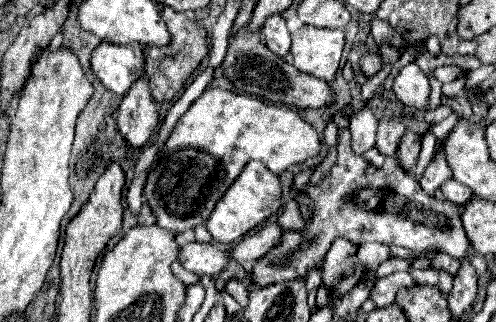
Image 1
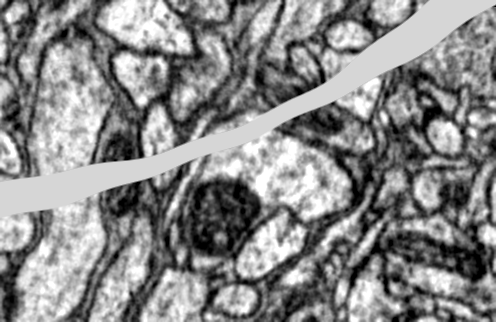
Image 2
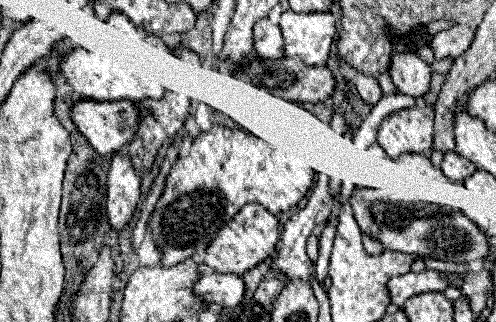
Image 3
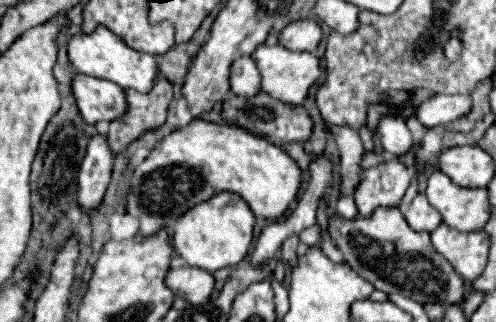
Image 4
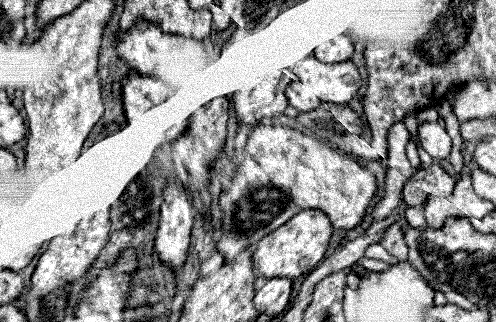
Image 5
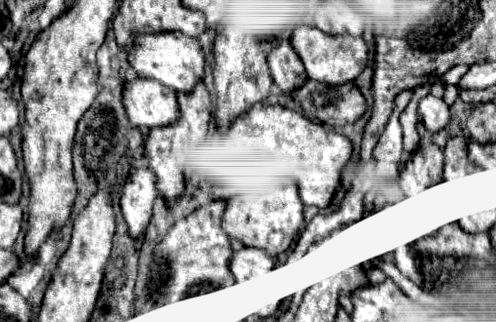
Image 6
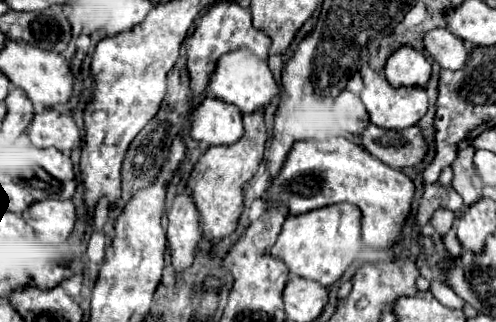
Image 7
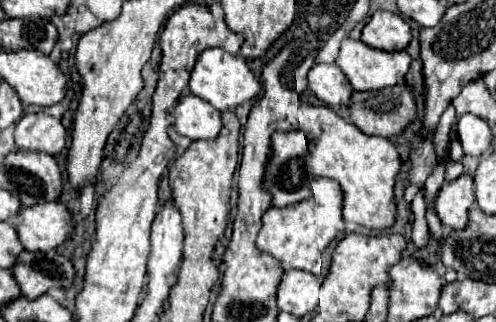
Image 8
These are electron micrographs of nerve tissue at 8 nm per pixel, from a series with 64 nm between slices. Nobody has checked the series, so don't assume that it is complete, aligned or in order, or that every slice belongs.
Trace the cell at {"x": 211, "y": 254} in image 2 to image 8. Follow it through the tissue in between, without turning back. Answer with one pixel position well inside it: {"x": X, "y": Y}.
{"x": 311, "y": 139}

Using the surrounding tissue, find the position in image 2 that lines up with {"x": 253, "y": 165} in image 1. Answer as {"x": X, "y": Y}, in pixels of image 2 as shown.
{"x": 278, "y": 208}

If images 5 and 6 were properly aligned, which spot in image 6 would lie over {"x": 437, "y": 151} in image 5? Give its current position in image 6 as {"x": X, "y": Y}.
{"x": 430, "y": 117}

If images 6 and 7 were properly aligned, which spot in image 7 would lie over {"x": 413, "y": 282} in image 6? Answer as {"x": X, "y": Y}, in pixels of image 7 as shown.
{"x": 449, "y": 285}

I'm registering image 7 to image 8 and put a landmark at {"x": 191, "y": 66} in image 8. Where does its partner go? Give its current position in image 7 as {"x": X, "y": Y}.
{"x": 220, "y": 71}

